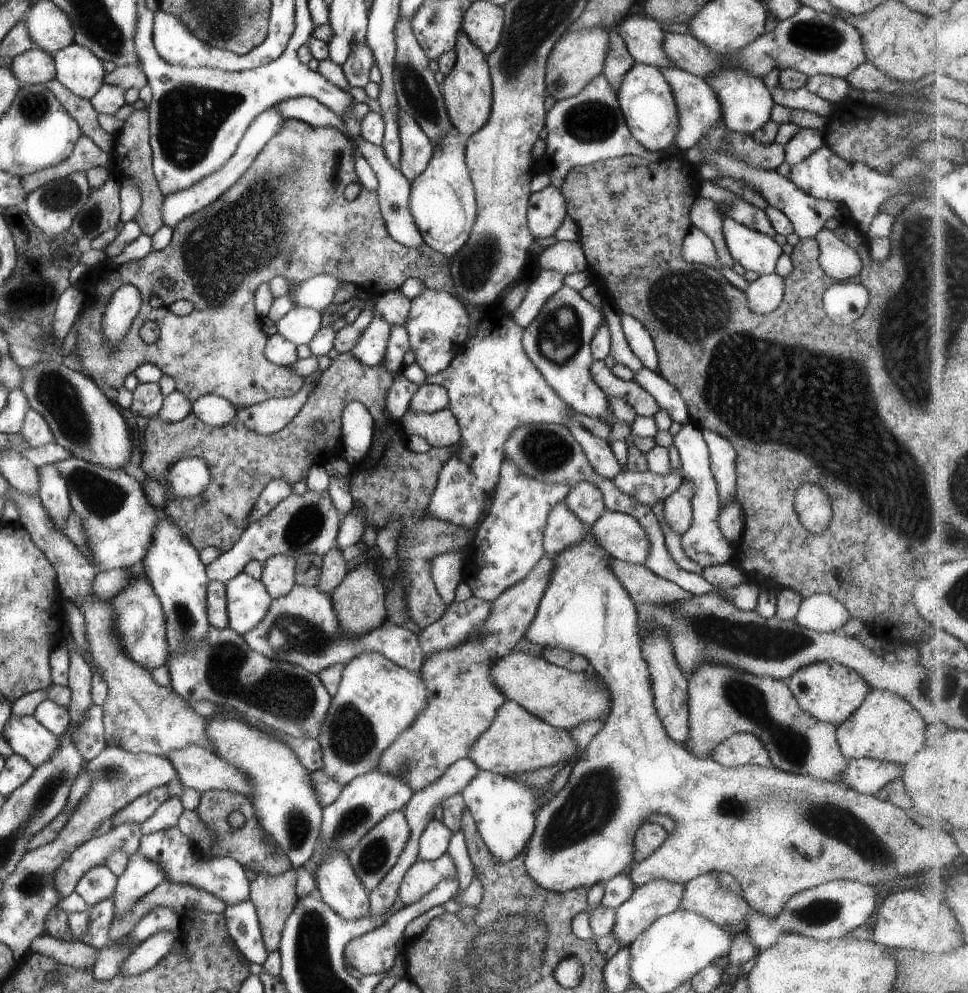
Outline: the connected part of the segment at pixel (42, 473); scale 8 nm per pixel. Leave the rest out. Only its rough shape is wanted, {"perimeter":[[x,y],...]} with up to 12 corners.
{"perimeter":[[55,462],[38,468],[37,496],[61,532],[72,511]]}

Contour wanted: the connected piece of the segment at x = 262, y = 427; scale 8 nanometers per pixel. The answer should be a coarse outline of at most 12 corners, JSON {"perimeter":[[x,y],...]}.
{"perimeter":[[319,370],[302,378],[289,397],[271,397],[235,416],[247,430],[281,430],[306,403]]}

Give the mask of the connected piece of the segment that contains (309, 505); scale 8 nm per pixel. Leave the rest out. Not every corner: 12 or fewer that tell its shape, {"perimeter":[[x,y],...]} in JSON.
{"perimeter":[[291,493],[205,566],[226,584],[251,560],[325,556],[339,512]]}

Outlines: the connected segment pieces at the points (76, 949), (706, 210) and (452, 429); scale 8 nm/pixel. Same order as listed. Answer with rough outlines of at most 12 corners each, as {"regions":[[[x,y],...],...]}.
{"regions":[[[46,932],[30,944],[30,954],[49,956],[73,970],[93,968],[97,949],[62,941]],[[692,200],[689,220],[715,248],[717,262],[731,268],[734,260],[721,230],[713,200]],[[448,407],[431,414],[407,410],[399,426],[434,448],[460,439]]]}

